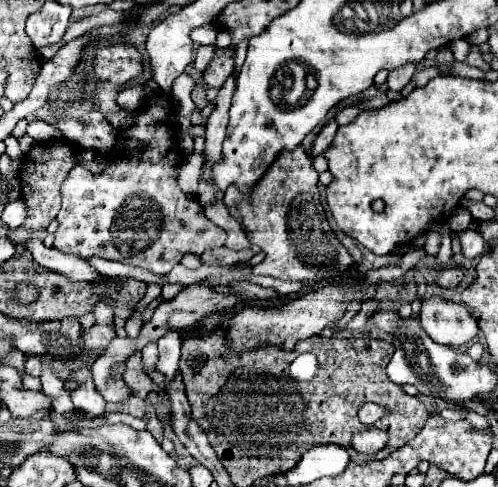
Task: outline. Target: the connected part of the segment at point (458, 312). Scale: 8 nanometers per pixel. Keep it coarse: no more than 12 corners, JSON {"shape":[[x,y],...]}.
{"shape":[[440,296],[420,302],[418,318],[434,342],[468,346],[478,334],[464,304]]}

